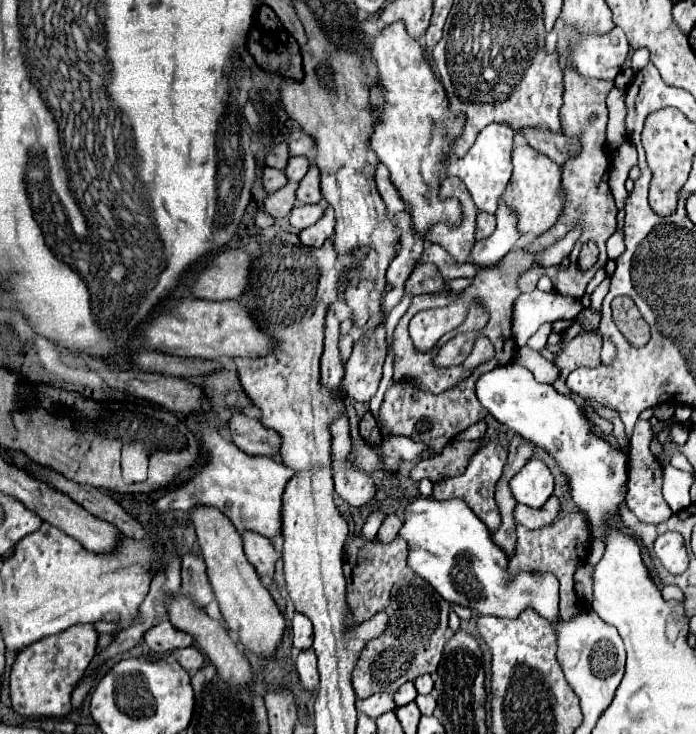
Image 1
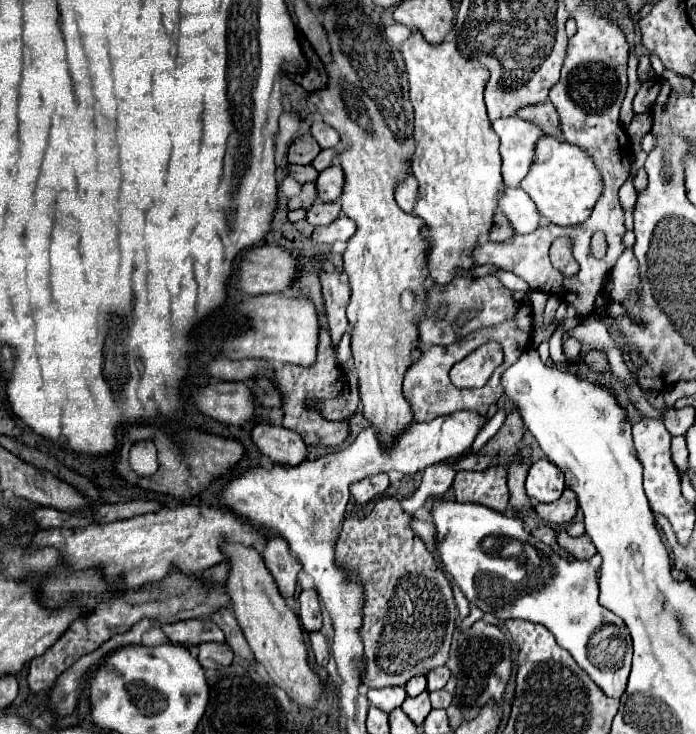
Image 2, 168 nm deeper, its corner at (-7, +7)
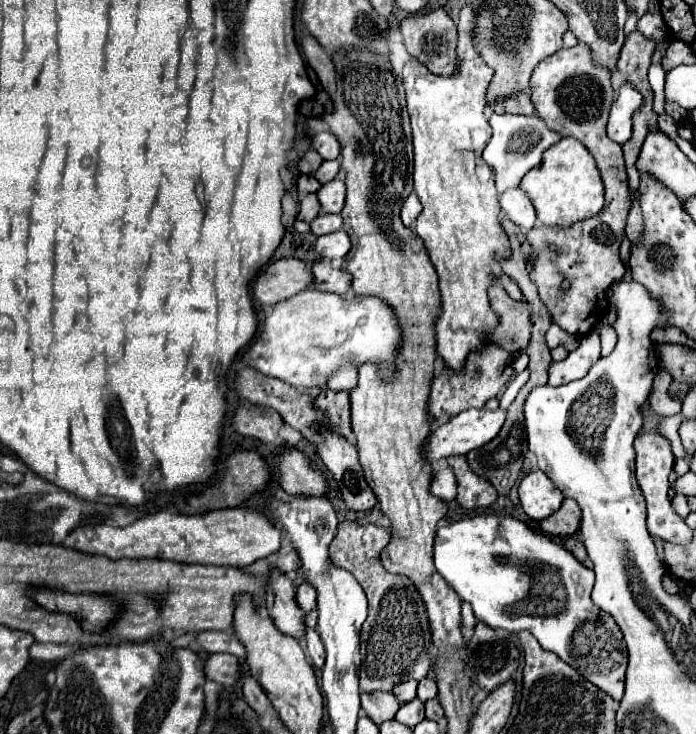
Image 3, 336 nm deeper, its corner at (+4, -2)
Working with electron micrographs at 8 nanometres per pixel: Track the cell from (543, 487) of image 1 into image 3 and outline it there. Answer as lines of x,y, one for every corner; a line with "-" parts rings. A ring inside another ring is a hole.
532,471
528,477
524,477
518,493
522,509
532,521
542,521
550,517
560,509
564,501
560,489
556,489
556,485
542,471

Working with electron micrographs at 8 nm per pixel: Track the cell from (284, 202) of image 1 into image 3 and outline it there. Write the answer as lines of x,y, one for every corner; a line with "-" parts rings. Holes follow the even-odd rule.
306,195
302,201
300,201
300,211
298,211
298,219
300,221
312,221
316,219
320,213
320,201
316,195

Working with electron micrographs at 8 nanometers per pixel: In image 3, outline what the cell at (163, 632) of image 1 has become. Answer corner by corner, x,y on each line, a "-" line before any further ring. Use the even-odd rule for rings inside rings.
204,631
198,635
198,643
208,653
232,653
240,659
246,659
246,649
232,631

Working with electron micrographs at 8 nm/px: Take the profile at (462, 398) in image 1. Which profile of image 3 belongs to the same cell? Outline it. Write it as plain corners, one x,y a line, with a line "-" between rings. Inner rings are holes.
490,343
484,347
484,351
472,353
466,361
464,371
450,371
442,369
442,375
434,379
432,383
432,393
428,401
428,411
434,419
438,419
442,413
458,415
460,411
466,411
470,407
484,407
488,399
496,397
500,389
510,381
514,369
512,369
512,355
504,351
502,347

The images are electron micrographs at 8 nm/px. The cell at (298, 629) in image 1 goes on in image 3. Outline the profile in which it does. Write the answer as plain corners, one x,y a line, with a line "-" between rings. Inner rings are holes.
302,583
298,587
298,605
306,613
306,627
316,627
318,609
316,609
316,589
310,583

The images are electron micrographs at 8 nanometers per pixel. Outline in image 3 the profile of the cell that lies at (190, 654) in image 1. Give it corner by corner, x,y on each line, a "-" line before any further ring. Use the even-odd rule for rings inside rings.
214,653
206,661
206,677
220,685
236,685
242,677
242,667
238,657
230,653

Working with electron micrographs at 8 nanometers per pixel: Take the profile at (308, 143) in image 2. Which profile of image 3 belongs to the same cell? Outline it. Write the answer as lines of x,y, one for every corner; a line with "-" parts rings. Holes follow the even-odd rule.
310,149
302,159
300,159
300,163
298,163
298,169
300,169
300,173
306,173
306,175
314,175
316,171
318,171
318,167
322,165
322,157
314,151
314,149

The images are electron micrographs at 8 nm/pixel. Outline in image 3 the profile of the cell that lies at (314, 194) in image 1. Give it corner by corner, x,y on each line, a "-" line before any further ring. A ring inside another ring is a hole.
334,179
330,183
324,183
320,187
320,193
316,193
320,203
322,203
322,211
324,213
340,213
344,207
344,199
346,199
346,187
344,181

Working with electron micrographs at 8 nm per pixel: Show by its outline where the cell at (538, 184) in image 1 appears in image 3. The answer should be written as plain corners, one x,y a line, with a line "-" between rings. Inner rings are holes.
564,137
556,145
552,145
544,153
542,163
526,173
520,187
536,205
538,221
550,227
570,227
576,221
598,215
604,207
604,183
596,161
592,153
574,137

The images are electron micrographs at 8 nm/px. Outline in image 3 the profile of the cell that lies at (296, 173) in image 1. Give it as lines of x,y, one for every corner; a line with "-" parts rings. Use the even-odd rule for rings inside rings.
324,161
322,163
322,167
316,171
316,179
320,181
320,183
328,183
328,181
332,181
332,179
336,179
336,175
338,175
338,171
340,171
340,161

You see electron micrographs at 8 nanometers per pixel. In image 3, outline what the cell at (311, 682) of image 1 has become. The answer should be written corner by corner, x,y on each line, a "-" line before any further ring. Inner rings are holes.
306,629
306,643
308,643
308,653
310,653
314,665
320,669
324,665
326,653
324,653
324,643
316,629

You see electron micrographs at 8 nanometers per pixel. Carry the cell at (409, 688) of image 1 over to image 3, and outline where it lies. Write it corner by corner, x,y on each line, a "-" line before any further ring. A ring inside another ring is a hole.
408,679
408,681
402,681
400,685
396,685
396,689
392,689
392,693
398,697
400,703
408,703
408,701
416,699
416,687
418,687
418,683
414,679

